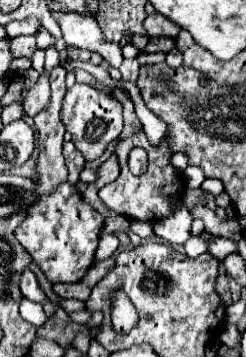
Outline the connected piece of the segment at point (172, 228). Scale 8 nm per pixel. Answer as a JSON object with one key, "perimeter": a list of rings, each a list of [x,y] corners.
{"perimeter":[[[177,201],[177,209],[173,209],[165,221],[157,221],[157,225],[153,225],[153,231],[157,237],[165,239],[171,245],[185,243],[191,237],[191,213],[183,201]]]}

